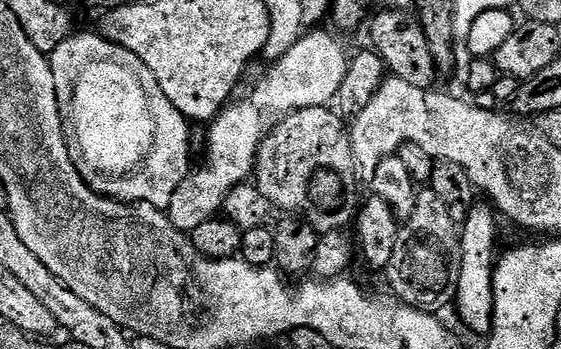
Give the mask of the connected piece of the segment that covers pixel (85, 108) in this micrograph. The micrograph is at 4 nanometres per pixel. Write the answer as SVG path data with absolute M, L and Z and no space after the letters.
M91 30L80 32L83 32L80 36L70 35L49 55L71 159L83 181L102 196L123 200L127 204L152 204L166 209L177 186L185 182L187 173L193 168L191 132L187 129L189 121L173 107L169 98L165 98L161 86L157 86L157 78L153 78L149 66L145 66L137 54L106 40L102 34L91 33Z

